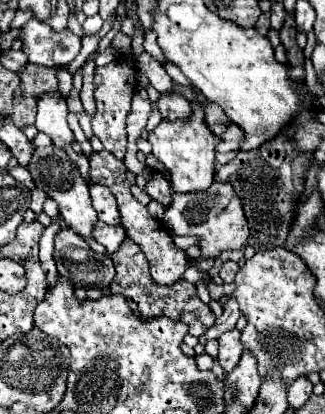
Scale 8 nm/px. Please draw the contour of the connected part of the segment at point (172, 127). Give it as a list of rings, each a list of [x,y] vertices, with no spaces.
[[[193,103],[191,115],[187,119],[161,119],[161,123],[149,133],[147,141],[153,145],[153,155],[167,167],[171,173],[171,185],[177,193],[203,191],[213,183],[215,175],[215,135],[205,123],[203,107]]]

